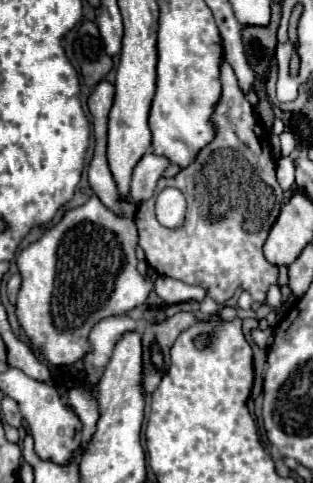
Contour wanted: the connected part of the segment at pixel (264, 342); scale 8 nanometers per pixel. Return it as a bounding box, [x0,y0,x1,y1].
[252,328,272,348]

